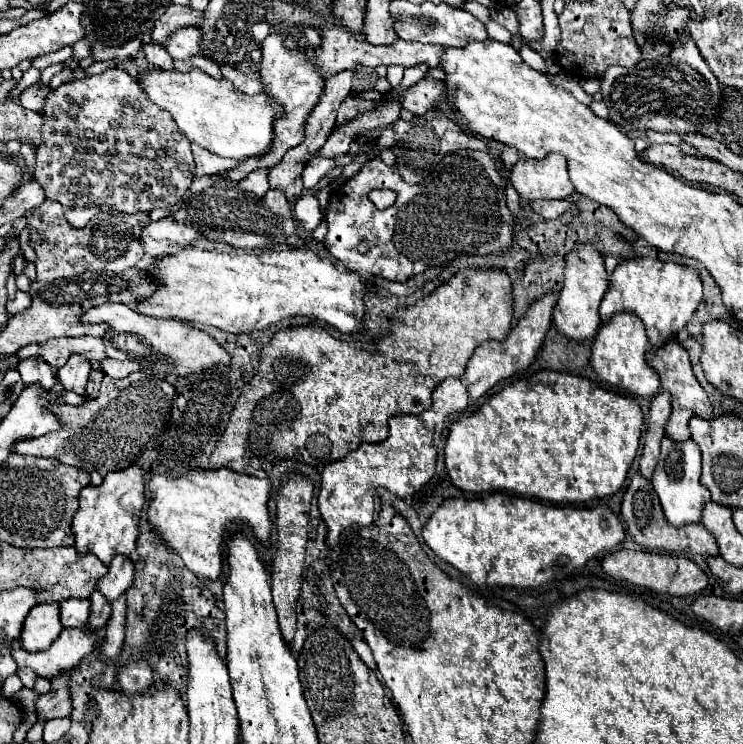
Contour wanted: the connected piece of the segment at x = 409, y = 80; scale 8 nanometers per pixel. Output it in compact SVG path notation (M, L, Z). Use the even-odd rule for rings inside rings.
M419 65L419 67L409 67L409 69L405 69L405 77L403 77L401 85L399 85L395 91L399 91L399 89L409 89L413 83L421 81L427 71L429 71L427 65Z

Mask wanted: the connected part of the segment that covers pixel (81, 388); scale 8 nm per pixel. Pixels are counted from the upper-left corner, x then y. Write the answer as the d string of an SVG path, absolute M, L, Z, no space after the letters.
M71 355L67 363L55 371L55 377L65 389L77 395L85 395L89 371L91 371L91 363L83 355Z

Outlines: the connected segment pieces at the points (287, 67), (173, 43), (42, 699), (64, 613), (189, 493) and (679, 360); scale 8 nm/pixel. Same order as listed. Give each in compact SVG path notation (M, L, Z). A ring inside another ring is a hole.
M311 27L303 35L307 39L307 47L311 47L311 49L289 51L283 45L283 37L285 37L283 33L271 33L263 41L263 47L261 47L263 59L259 63L259 79L263 83L263 93L267 93L267 97L271 97L271 101L281 105L283 117L279 121L275 121L275 145L271 145L271 153L263 153L263 157L249 157L247 161L241 161L237 167L233 167L225 173L227 181L237 183L237 181L245 179L251 171L275 167L289 147L295 147L303 141L303 123L305 123L307 115L313 111L319 97L323 95L323 77L307 61L307 57L309 57L307 53L313 53L313 49L319 45L319 33Z
M179 29L179 33L171 33L171 37L167 37L167 45L163 47L173 59L187 61L189 57L201 55L199 45L201 45L201 33L197 29Z
M61 673L51 679L51 691L39 695L35 701L37 717L43 721L55 717L69 717L71 713L71 697L69 697L69 675Z
M69 599L59 603L61 625L63 627L85 627L89 619L89 601L87 599Z
M227 467L191 469L191 473L177 477L177 479L167 477L167 475L153 475L149 481L149 489L151 489L151 501L149 501L147 521L149 521L151 529L157 531L163 537L163 541L169 545L169 549L181 555L187 569L191 569L199 577L205 577L205 579L219 577L223 531L233 519L241 519L243 523L247 523L255 531L255 535L261 543L267 543L267 539L269 539L269 531L271 531L271 521L269 521L269 511L267 511L267 501L269 501L269 491L271 491L269 479L241 475Z
M675 337L675 341L667 341L667 345L663 345L663 349L651 349L651 351L647 351L645 359L659 373L661 387L665 391L669 391L671 393L671 399L673 399L671 401L673 413L671 413L669 423L667 423L667 429L665 429L667 431L667 437L671 437L675 441L689 439L689 435L691 435L691 431L689 431L689 419L693 415L699 415L703 419L711 419L713 417L713 407L709 403L707 393L703 391L703 387L699 385L699 381L695 379L695 375L691 371L691 363L689 363L687 351L683 349L683 345Z

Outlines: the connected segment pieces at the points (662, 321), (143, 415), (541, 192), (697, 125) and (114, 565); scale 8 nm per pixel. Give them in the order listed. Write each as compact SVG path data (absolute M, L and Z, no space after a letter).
M633 257L621 261L613 271L599 313L603 321L609 321L613 313L621 311L631 311L643 317L651 345L659 347L667 339L671 339L677 333L677 329L685 327L691 321L693 313L701 303L701 297L703 285L699 273L693 267L679 265L673 261L661 261L655 257Z
M137 371L125 379L103 377L101 391L95 399L87 399L83 405L53 405L51 413L63 421L63 429L35 437L29 441L17 441L15 453L35 455L35 457L53 457L65 465L79 467L87 473L93 469L105 477L109 471L119 471L127 467L127 459L141 467L139 447L147 449L147 441L167 425L171 415L171 401L175 397L175 387L163 379L147 377Z
M549 153L545 159L519 159L509 171L517 193L527 201L567 199L575 189L567 175L567 159Z
M679 31L681 43L663 57L653 61L645 59L635 67L609 67L601 77L601 95L609 107L609 121L625 129L635 131L675 131L701 133L713 137L719 125L719 101L721 85L703 61L695 41L687 31Z
M119 555L119 557L113 557L113 561L109 563L107 575L99 579L97 591L103 593L103 597L107 597L107 601L111 603L119 595L123 595L131 587L131 583L133 583L133 565L127 557Z

